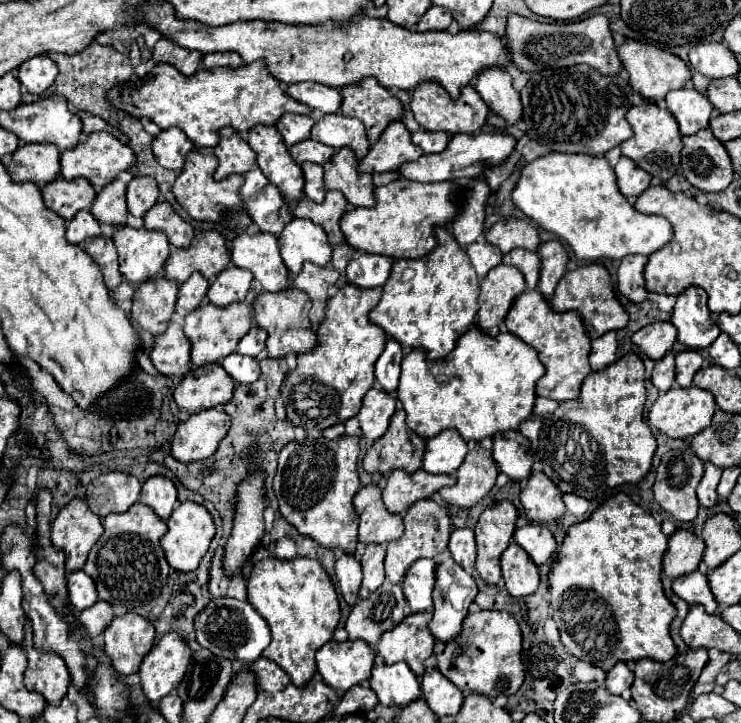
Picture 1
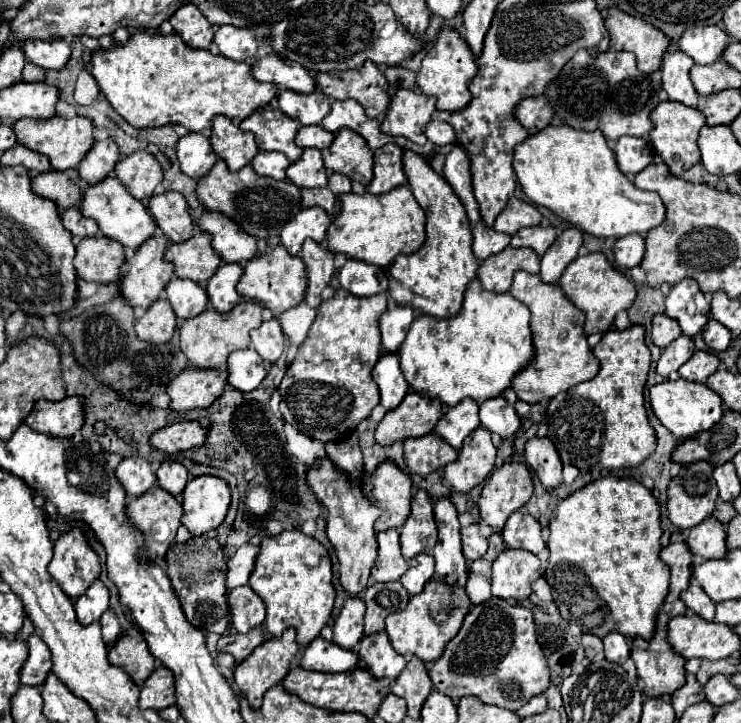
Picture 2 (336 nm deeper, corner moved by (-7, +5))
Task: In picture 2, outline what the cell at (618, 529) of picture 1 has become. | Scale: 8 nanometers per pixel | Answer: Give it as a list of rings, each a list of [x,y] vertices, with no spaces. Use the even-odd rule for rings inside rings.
[[[599,479],[563,499],[553,511],[547,539],[547,549],[551,551],[551,557],[543,577],[551,585],[553,601],[567,621],[577,623],[583,631],[599,639],[603,639],[609,633],[603,639],[603,645],[605,659],[611,663],[623,665],[629,659],[627,637],[647,639],[655,631],[655,617],[663,607],[663,597],[667,597],[669,589],[669,569],[659,559],[661,535],[663,531],[659,527],[657,499],[647,487],[633,479]]]

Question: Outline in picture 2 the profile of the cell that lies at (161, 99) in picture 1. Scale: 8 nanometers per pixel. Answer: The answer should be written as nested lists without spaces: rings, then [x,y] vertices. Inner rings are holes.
[[[137,33],[125,45],[95,51],[93,77],[113,105],[113,109],[133,127],[183,125],[187,131],[209,131],[215,115],[243,121],[257,109],[271,105],[277,97],[277,87],[295,93],[313,93],[315,81],[311,73],[295,61],[281,59],[271,53],[253,65],[235,63],[211,51],[187,47],[177,33],[149,35]],[[257,79],[257,81],[255,81]],[[261,81],[275,83],[263,85]]]

